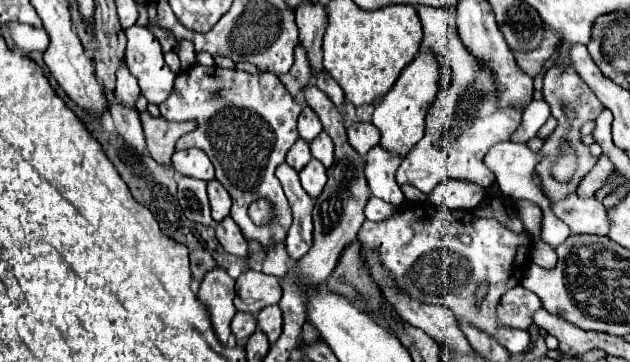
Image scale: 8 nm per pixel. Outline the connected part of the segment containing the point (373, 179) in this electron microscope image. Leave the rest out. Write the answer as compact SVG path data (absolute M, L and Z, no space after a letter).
M382 145L372 147L366 155L366 179L372 195L392 205L400 205L404 199L398 183L394 181L394 173L402 159L404 157L392 157L392 153L388 153Z

